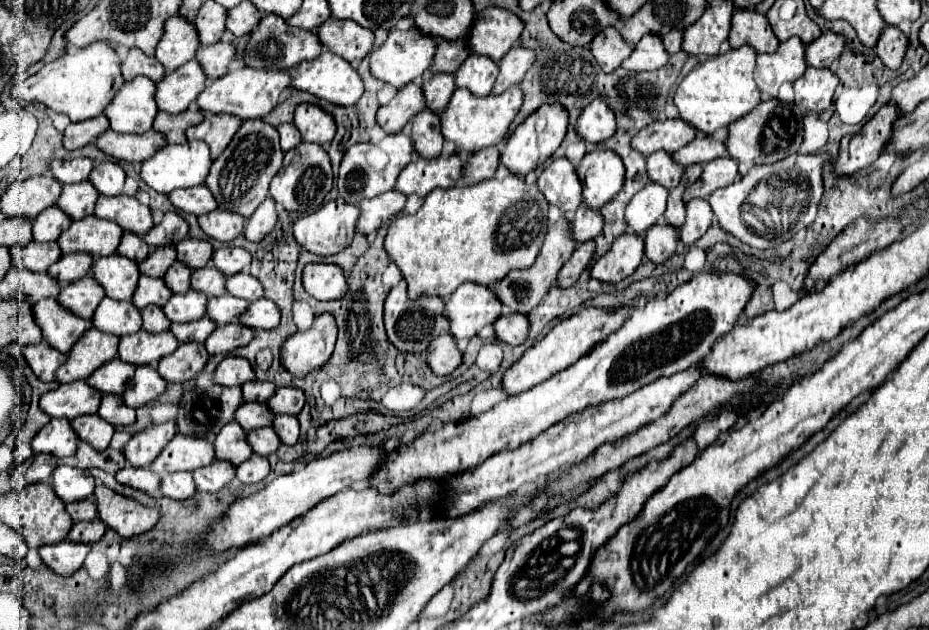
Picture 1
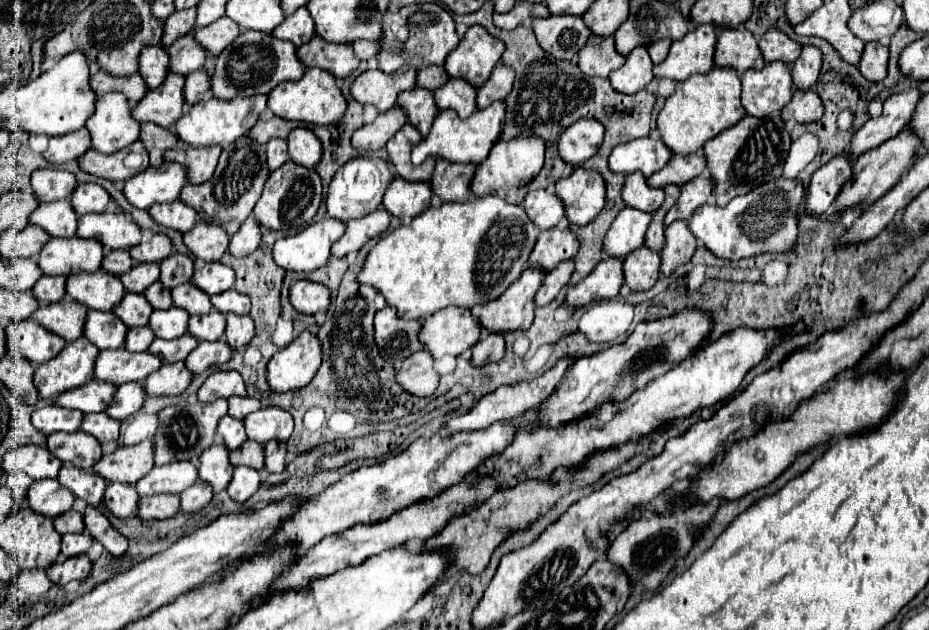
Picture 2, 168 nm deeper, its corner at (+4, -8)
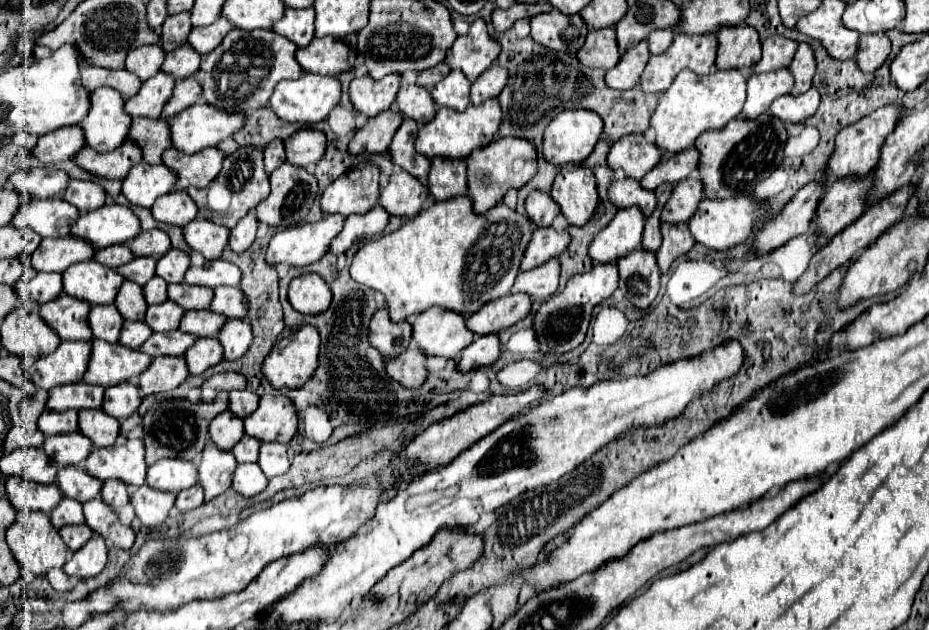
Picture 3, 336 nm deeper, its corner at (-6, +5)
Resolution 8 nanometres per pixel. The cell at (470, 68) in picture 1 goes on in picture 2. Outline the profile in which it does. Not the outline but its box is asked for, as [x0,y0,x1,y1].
[433,78,477,118]

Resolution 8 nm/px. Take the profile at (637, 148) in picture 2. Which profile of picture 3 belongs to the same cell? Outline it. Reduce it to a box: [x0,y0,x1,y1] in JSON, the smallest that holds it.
[607,133,663,179]

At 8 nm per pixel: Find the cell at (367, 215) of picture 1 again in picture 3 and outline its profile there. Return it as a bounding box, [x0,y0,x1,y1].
[329,205,389,255]

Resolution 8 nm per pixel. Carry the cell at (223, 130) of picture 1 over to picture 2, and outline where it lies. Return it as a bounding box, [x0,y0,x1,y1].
[163,146,221,184]

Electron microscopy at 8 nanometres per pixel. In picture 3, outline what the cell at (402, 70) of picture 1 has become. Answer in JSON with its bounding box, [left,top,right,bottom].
[349,73,401,117]

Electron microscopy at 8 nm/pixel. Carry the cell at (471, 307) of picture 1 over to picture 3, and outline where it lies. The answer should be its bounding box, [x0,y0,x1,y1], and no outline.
[413,307,475,357]

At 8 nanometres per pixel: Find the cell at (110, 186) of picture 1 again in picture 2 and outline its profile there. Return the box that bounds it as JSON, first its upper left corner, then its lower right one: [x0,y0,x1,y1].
[71,184,109,216]

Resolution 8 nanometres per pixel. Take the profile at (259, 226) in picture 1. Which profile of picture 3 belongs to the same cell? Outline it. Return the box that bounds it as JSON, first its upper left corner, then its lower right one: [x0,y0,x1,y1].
[229,211,257,253]

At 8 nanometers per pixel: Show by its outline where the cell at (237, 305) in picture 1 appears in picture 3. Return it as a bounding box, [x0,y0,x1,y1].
[179,309,227,337]

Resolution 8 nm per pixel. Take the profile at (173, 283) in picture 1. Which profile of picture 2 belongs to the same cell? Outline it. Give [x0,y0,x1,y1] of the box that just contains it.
[143,282,173,310]

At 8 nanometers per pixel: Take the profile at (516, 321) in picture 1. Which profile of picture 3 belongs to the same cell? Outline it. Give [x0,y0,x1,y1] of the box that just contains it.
[457,333,501,371]

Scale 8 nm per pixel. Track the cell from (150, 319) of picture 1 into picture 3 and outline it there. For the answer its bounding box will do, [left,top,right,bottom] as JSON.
[119,321,153,349]

